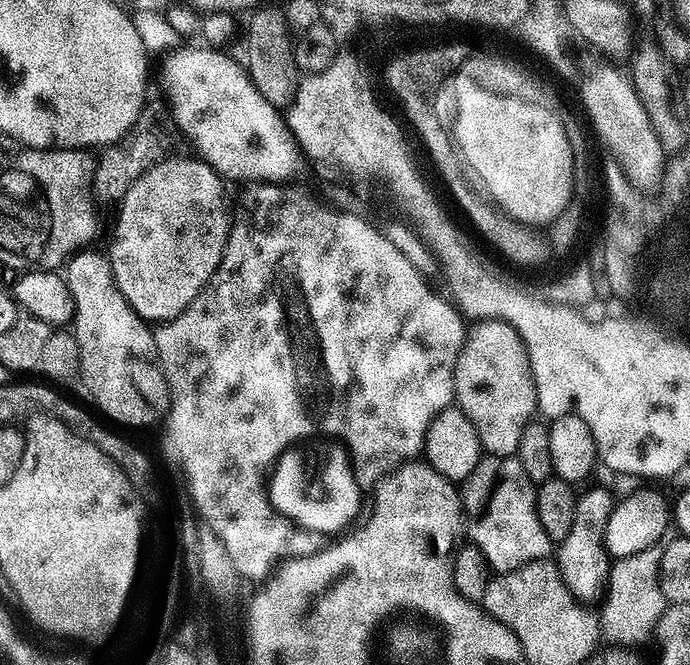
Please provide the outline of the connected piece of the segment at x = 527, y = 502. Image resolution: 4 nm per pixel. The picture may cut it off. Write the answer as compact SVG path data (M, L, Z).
M485 455L478 466L474 466L467 480L463 481L462 508L467 520L466 536L468 532L467 539L480 547L493 573L518 570L518 566L526 566L535 560L546 560L553 555L554 541L546 534L546 530L542 530L542 522L538 520L536 490L537 485L532 483L522 468L522 462L515 456Z

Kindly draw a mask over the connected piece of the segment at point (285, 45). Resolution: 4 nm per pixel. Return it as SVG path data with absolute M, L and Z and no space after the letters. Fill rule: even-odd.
M262 6L255 9L251 16L248 24L248 62L246 61L248 76L259 93L266 98L266 102L270 102L276 109L287 110L296 100L302 73L296 65L294 40L290 35L285 13L279 7Z

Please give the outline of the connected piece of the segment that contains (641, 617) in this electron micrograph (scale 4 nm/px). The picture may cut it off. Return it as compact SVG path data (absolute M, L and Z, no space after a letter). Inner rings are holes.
M663 547L647 548L638 554L619 557L608 571L608 587L602 598L604 609L599 609L601 641L608 646L637 646L655 633L662 618L666 601L660 585L660 563Z

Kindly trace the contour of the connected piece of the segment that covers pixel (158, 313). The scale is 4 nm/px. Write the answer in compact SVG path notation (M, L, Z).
M160 159L130 186L130 190L126 190L124 199L118 204L116 237L106 255L112 262L112 276L118 290L122 290L132 309L149 322L173 320L182 314L216 273L228 245L234 216L230 208L228 212L228 200L224 197L225 181L203 159L191 159Z

